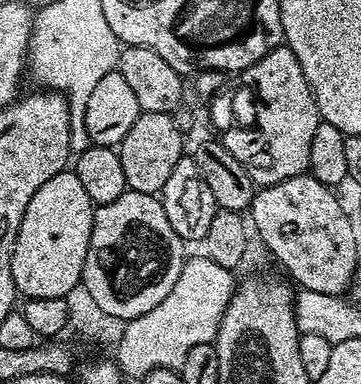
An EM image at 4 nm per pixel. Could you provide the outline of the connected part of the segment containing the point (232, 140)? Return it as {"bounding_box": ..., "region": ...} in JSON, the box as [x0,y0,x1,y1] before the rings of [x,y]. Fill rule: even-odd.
{"bounding_box":[220,44,320,188],"region":[[[283,44],[256,60],[256,64],[244,71],[244,78],[254,89],[254,98],[258,101],[258,131],[255,134],[245,134],[241,128],[227,130],[220,138],[222,146],[228,148],[228,152],[232,152],[236,160],[240,160],[240,164],[244,164],[248,176],[258,188],[280,184],[284,180],[296,177],[297,174],[307,173],[310,168],[308,151],[312,149],[312,136],[316,133],[320,115],[314,93],[310,91],[310,85],[304,76],[304,68],[300,68],[300,60],[296,60],[290,47]]]}

